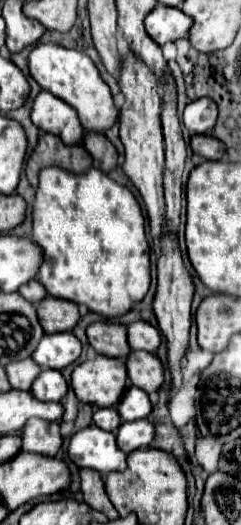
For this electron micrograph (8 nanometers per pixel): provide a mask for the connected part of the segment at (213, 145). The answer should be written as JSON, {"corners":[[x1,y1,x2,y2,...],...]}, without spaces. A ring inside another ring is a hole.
{"corners":[[210,134,192,136,190,146,192,146,194,154,202,154,206,160,222,160,222,156,224,156,224,144]]}

